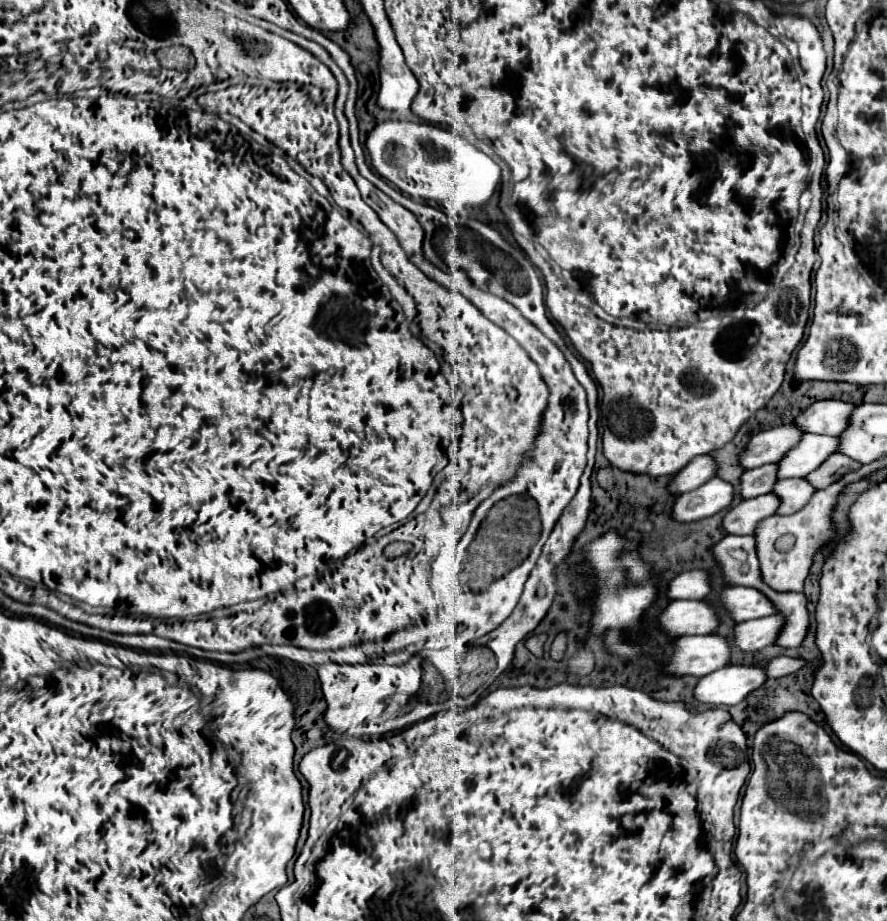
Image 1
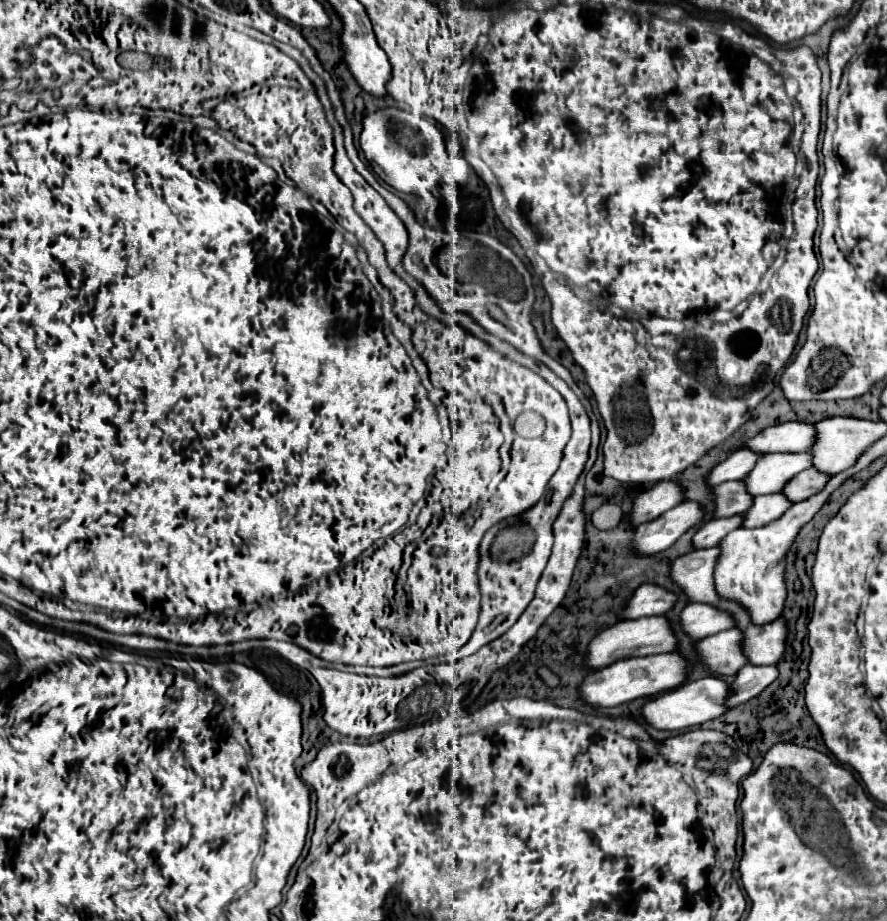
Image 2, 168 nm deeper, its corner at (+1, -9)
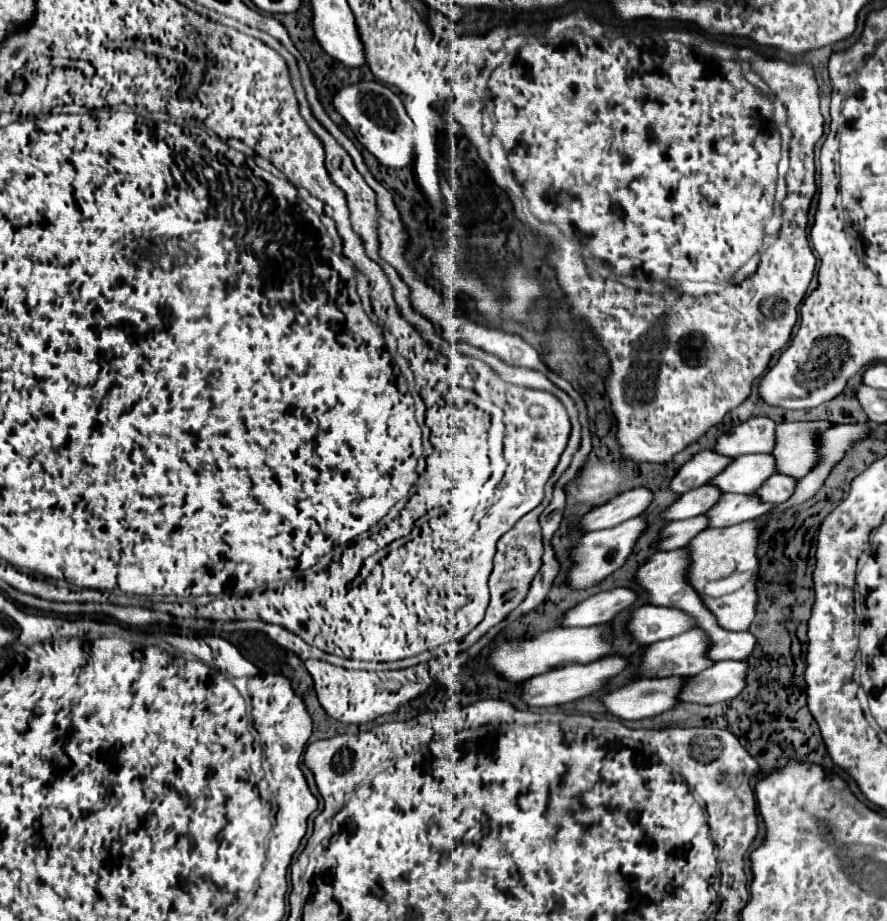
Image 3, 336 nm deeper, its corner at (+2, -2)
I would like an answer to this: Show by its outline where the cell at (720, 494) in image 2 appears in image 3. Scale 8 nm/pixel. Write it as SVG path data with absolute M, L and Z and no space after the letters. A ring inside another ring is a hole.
M707 483L703 487L691 489L687 493L683 493L671 507L667 507L661 515L669 521L675 519L689 519L689 517L697 517L707 513L707 509L711 509L711 505L715 505L719 501L719 497L723 495L721 489L715 489L715 485Z

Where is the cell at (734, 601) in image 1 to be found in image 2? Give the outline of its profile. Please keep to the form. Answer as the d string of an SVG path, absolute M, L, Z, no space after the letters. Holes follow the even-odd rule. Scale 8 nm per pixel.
M688 604L680 614L680 628L688 638L700 640L716 632L734 628L734 624L732 618L724 616L724 612L716 608L708 608L708 604Z

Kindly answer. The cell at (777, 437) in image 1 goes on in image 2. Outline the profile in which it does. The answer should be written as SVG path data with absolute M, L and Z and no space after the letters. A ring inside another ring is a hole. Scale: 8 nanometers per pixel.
M734 450L728 454L726 460L722 460L720 464L716 464L706 482L708 486L716 486L716 484L722 484L722 482L728 482L728 480L742 480L754 466L754 462L758 460L758 456L754 452L748 452L748 450Z

